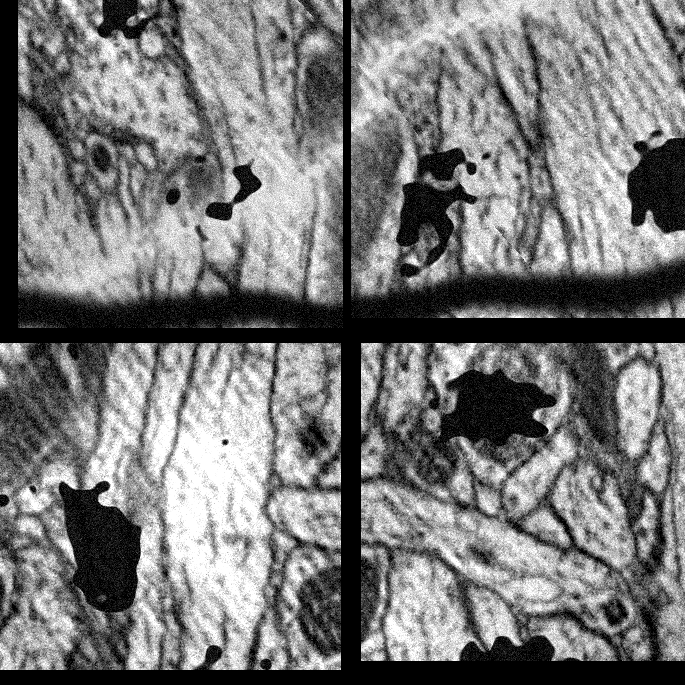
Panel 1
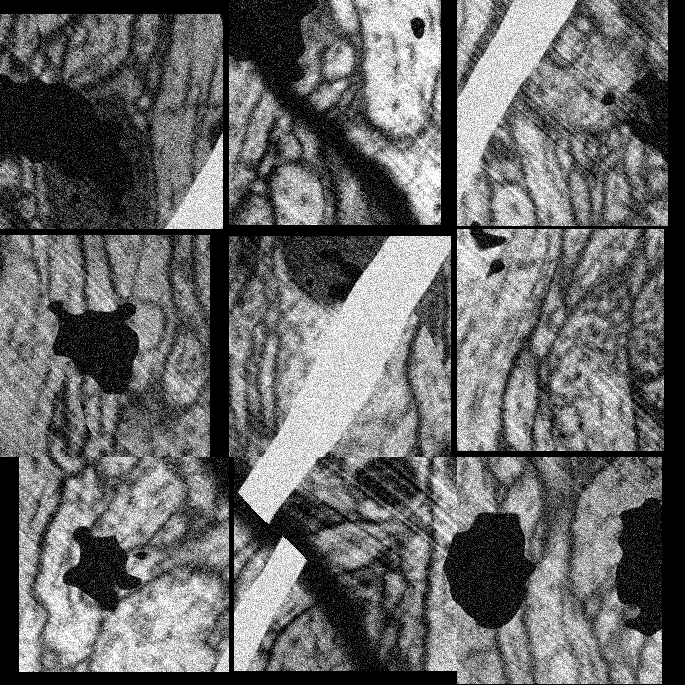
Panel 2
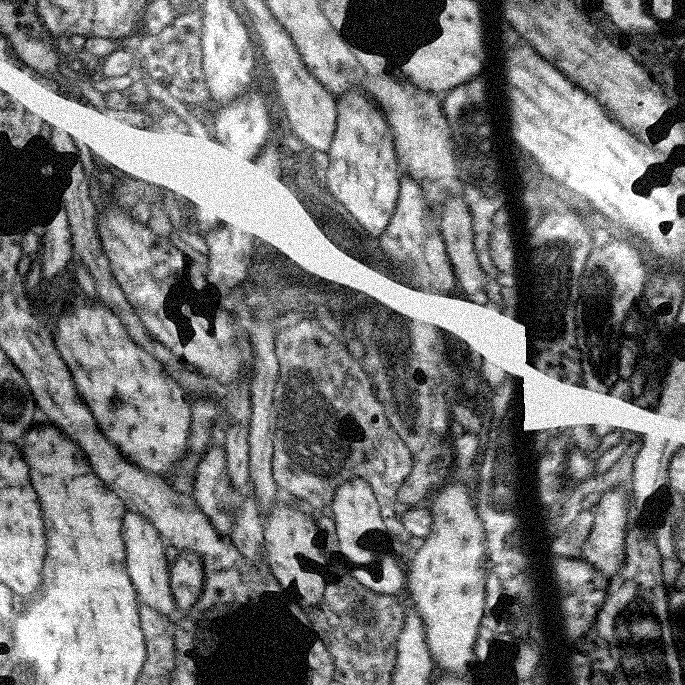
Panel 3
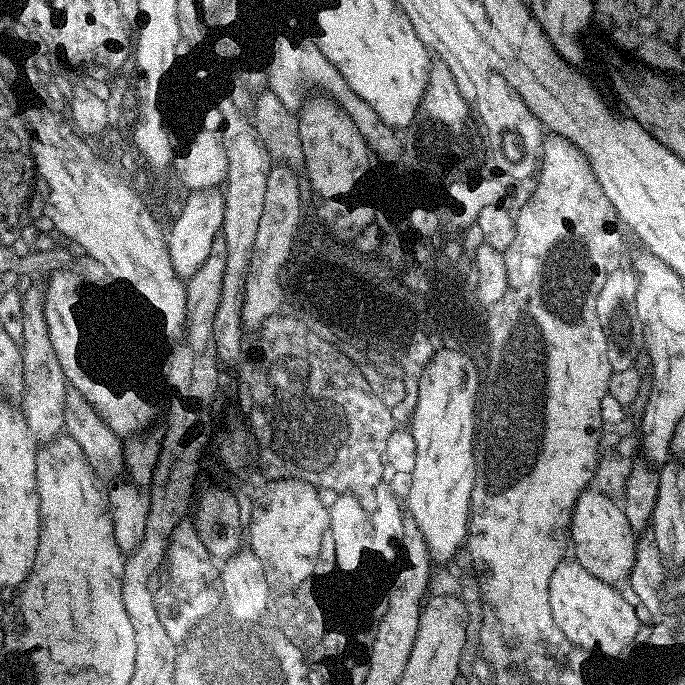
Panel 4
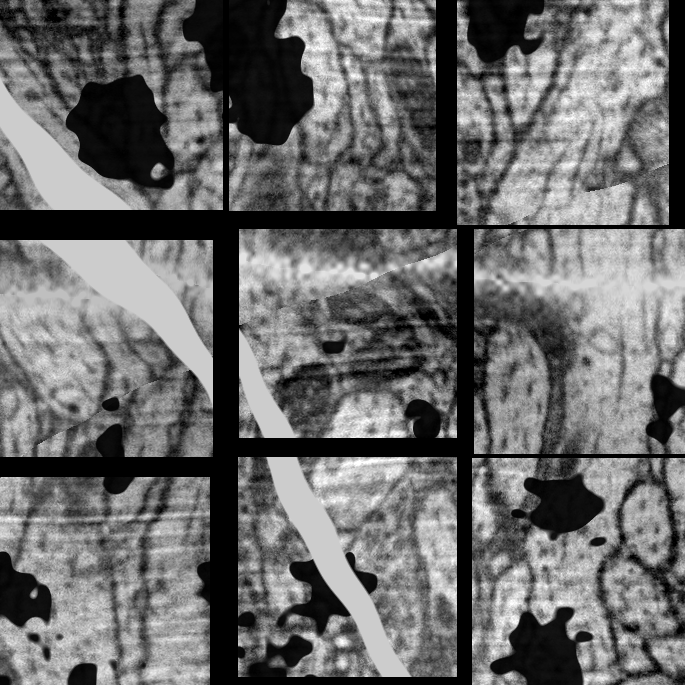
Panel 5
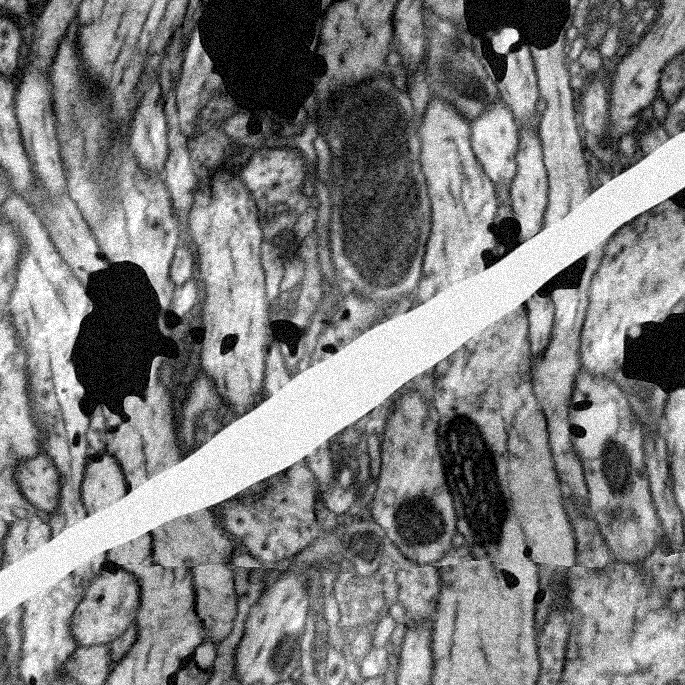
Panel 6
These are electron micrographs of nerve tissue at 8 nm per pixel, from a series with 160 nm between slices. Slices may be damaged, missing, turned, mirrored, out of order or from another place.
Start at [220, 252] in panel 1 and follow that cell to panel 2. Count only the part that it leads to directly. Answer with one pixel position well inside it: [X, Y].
[513, 213]

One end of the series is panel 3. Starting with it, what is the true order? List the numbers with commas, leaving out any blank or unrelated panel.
3, 4, 5, 6, 2, 1

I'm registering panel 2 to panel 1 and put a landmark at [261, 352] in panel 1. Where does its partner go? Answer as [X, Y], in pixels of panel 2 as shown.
[445, 414]

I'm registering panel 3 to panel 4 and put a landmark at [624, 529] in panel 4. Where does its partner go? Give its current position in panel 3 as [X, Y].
[577, 566]

